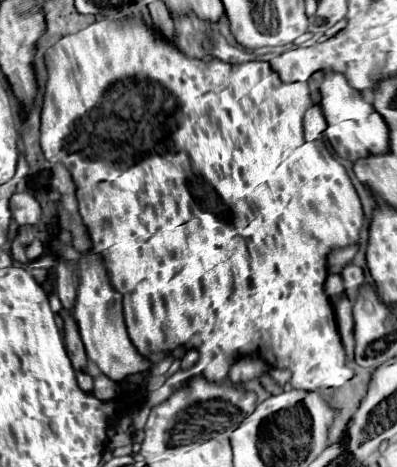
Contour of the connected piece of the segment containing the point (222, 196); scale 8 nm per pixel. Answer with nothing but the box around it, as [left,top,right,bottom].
[40,19,364,443]

